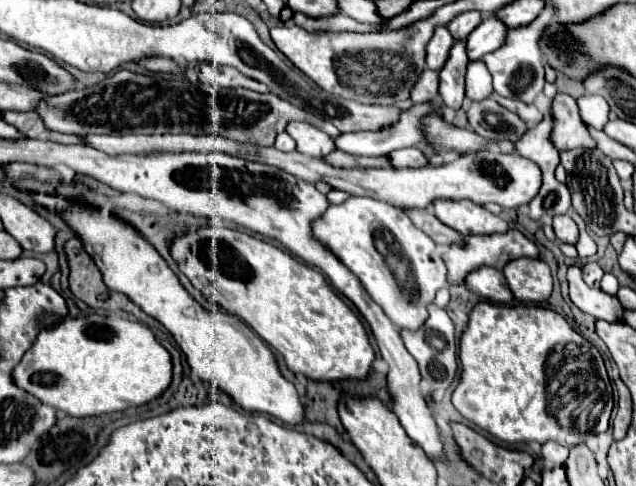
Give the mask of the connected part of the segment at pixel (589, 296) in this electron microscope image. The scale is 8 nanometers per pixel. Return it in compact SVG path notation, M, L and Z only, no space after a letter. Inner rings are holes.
M571 265L567 273L567 281L569 281L569 297L581 311L603 321L607 321L607 313L609 317L619 319L619 307L613 307L613 297L603 293L601 289L591 289L583 281L581 267Z

